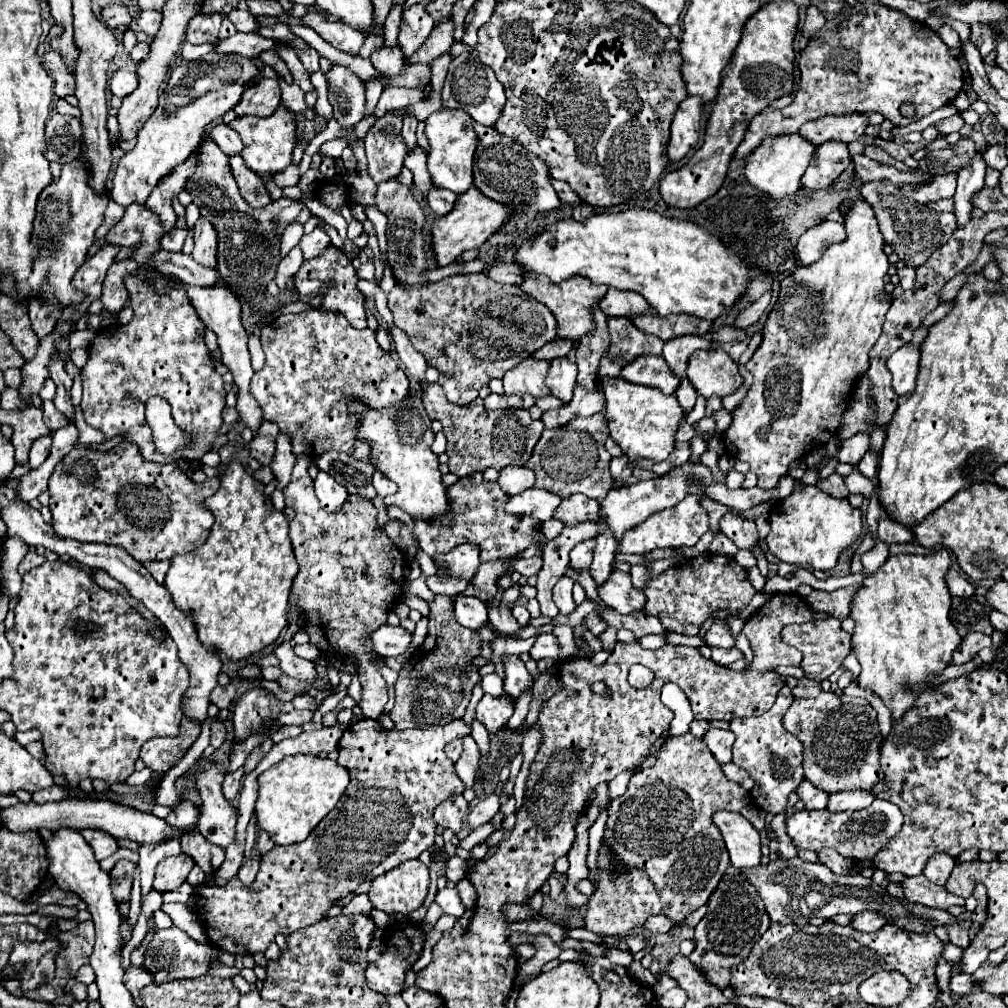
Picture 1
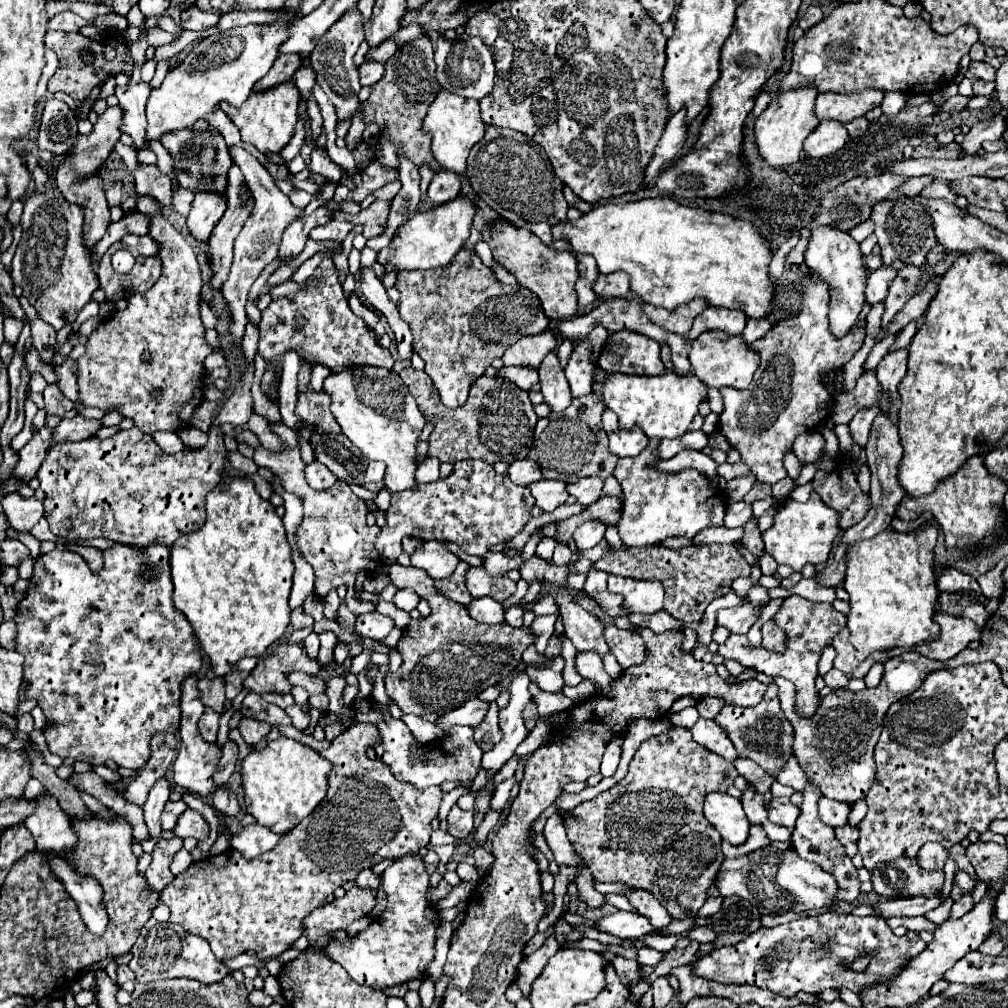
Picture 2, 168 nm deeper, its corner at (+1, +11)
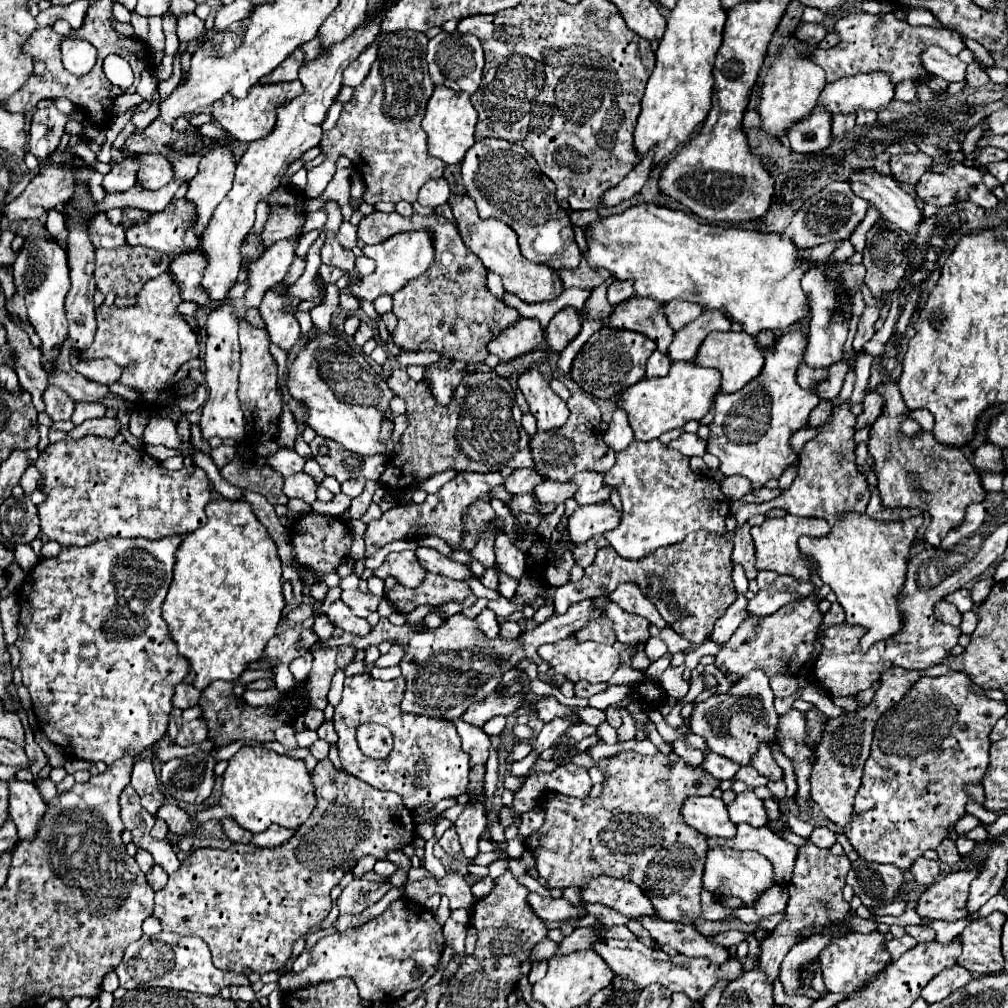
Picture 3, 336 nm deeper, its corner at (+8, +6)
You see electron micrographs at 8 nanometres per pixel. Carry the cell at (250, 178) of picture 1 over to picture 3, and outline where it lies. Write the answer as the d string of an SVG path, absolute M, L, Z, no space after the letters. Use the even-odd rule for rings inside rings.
M202 249L184 251L172 259L168 269L174 275L174 279L178 281L184 301L194 301L202 307L210 305L208 293L204 291L204 287L200 283L206 265L208 265L208 257L204 257Z

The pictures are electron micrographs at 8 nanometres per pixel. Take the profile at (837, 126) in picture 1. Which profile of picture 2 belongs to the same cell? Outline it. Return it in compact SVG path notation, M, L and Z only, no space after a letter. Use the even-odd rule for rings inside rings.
M865 88L861 92L851 92L851 94L821 92L817 96L815 114L819 120L831 118L831 120L847 124L853 118L865 116L875 106L881 106L883 96L885 94L881 90L875 90L875 88Z

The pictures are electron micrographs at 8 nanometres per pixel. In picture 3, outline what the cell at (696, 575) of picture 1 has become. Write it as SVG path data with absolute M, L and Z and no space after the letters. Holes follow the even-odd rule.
M696 531L684 541L672 547L660 547L644 559L624 559L612 551L612 547L602 547L596 553L592 565L584 569L584 577L576 583L566 583L556 589L554 613L562 615L572 603L582 599L592 599L594 595L608 595L620 583L634 581L640 585L644 595L658 607L664 621L674 627L684 639L700 645L708 639L712 625L724 615L726 607L736 601L736 589L732 583L732 543L724 541L722 535Z

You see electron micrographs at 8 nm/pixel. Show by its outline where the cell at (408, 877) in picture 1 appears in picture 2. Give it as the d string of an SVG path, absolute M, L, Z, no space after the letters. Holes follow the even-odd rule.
M419 854L393 860L381 876L383 888L389 896L385 912L365 930L355 934L351 942L344 944L333 939L325 948L327 956L341 964L357 984L375 990L385 990L425 974L427 966L435 958L435 940L441 922L435 920L439 913L435 916L435 910L429 906L425 896L429 888L429 874L425 872L425 864Z

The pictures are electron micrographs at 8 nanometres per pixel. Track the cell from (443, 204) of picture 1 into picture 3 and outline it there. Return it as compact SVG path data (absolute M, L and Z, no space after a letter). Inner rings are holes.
M440 177L440 179L424 183L424 187L418 193L418 203L422 207L438 207L438 205L448 203L450 195L452 195L452 191L450 191L448 181L444 177Z

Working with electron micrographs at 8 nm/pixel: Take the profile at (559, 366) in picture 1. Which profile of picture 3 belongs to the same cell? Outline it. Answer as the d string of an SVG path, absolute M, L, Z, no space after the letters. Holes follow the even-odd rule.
M530 369L528 373L520 375L518 387L530 405L530 413L538 421L538 429L548 431L548 429L562 427L566 423L568 413L570 413L566 401L562 401L550 389L548 381L538 369Z

